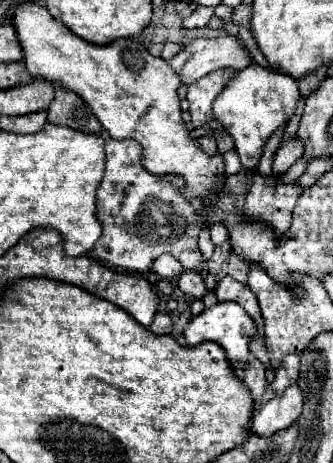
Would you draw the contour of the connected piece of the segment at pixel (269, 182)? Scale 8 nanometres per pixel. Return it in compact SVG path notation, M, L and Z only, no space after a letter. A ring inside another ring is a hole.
M256 173L246 197L244 217L272 225L274 233L280 237L290 229L292 209L302 191L300 183L276 183L272 177L264 179Z

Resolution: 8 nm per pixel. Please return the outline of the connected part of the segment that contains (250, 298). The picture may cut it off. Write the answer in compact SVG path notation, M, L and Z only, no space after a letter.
M226 275L226 277L220 279L220 283L218 283L218 287L216 287L214 293L216 293L218 301L236 301L236 303L240 303L246 309L246 313L256 321L258 327L264 325L264 317L260 313L256 295L248 289L248 285L238 283L230 275Z

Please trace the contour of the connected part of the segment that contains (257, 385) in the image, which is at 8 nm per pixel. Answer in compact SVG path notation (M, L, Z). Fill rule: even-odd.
M252 353L252 361L248 361L248 365L244 367L244 383L252 391L254 401L260 403L266 387L266 379L264 379L264 365L254 357L254 353Z

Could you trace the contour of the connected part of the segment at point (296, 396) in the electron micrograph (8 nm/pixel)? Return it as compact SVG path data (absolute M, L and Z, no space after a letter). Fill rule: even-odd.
M290 385L280 397L262 403L260 409L256 409L252 419L252 431L256 435L268 437L280 429L286 429L300 417L302 403L304 403L302 389L298 385Z

